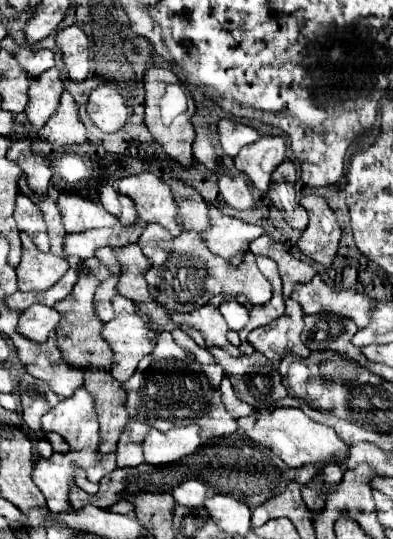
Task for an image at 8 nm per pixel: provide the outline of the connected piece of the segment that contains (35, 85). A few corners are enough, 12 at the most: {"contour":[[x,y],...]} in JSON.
{"contour":[[58,68],[32,78],[26,116],[36,130],[58,110]]}

